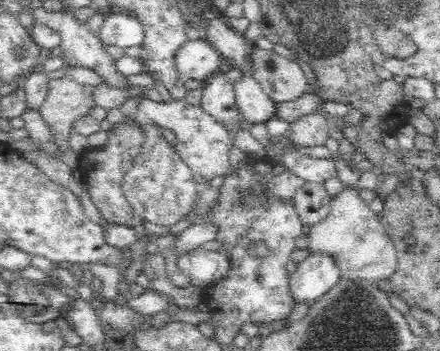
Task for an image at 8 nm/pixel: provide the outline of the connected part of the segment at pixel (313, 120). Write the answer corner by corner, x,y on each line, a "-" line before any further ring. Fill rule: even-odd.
321,114
307,115
291,124
287,137
294,146
301,148
325,146
328,125

